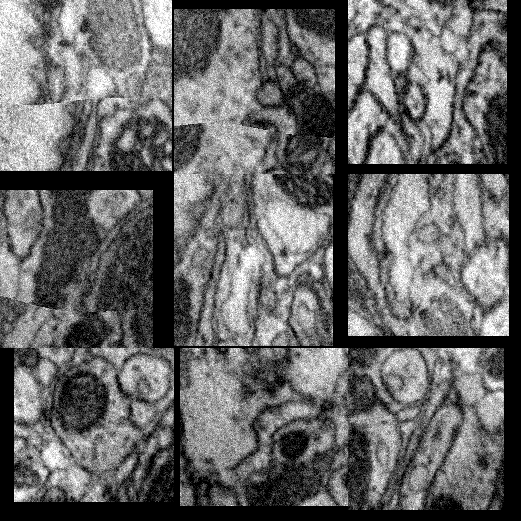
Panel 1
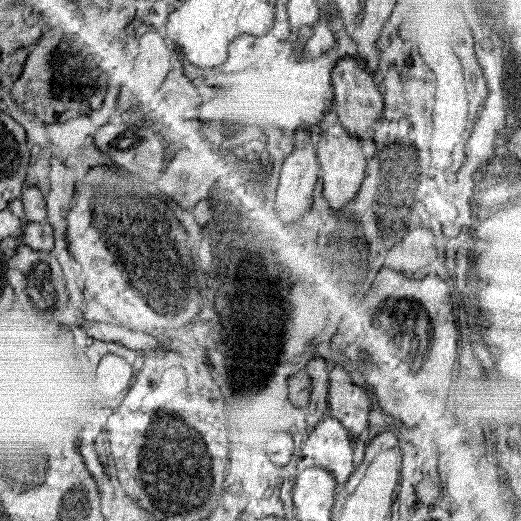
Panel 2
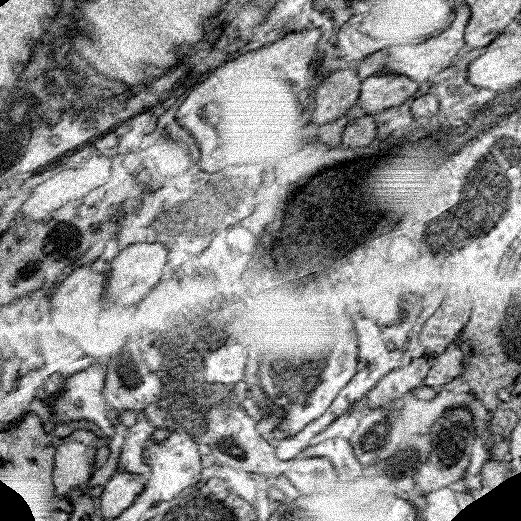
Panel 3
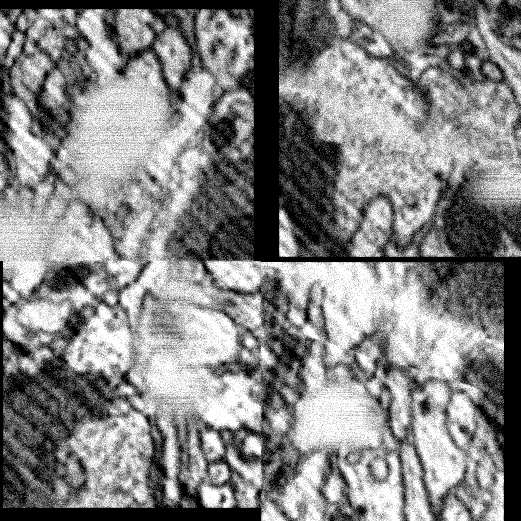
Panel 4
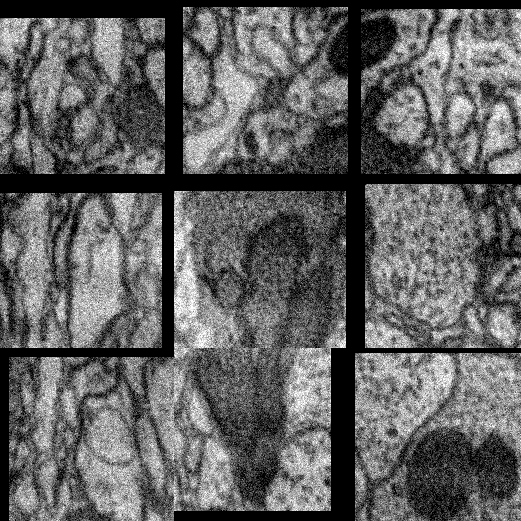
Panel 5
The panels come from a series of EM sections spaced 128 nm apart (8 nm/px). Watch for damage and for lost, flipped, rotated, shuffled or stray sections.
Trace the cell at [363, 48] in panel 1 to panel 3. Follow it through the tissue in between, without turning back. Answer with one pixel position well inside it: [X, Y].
[337, 94]

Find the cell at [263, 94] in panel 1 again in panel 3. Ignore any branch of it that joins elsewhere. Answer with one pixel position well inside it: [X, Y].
[340, 451]

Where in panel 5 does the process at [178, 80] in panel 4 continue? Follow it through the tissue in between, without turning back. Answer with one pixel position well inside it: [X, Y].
[205, 32]

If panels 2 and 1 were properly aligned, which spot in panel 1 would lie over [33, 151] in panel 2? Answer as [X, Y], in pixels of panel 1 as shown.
[125, 488]

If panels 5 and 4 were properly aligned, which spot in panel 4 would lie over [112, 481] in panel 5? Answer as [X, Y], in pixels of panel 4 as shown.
[372, 478]

